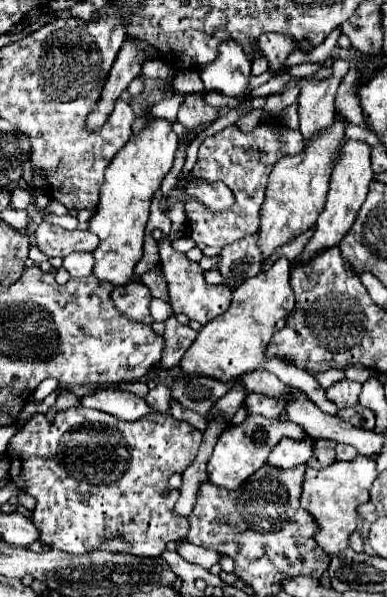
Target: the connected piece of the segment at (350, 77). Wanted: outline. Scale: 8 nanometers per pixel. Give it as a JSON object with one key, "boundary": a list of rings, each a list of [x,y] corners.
{"boundary":[[[350,69],[344,75],[344,81],[338,87],[336,93],[336,111],[342,113],[350,123],[358,125],[362,128],[369,129],[363,118],[362,107],[356,101],[356,93],[352,91],[352,85],[360,79],[360,73],[356,69]]]}

